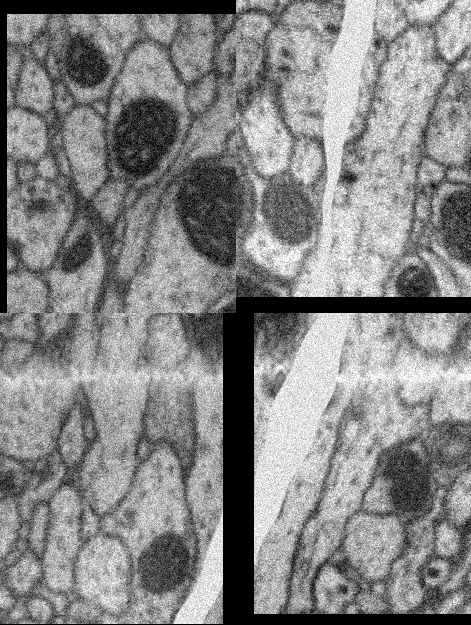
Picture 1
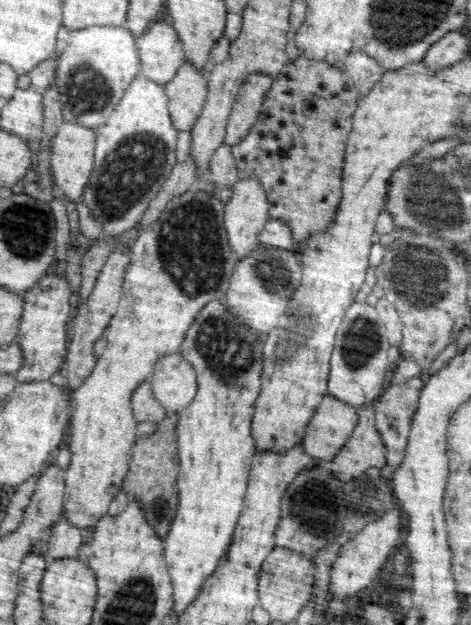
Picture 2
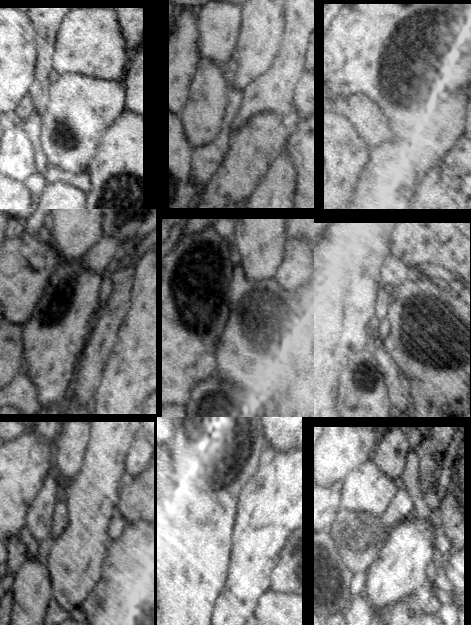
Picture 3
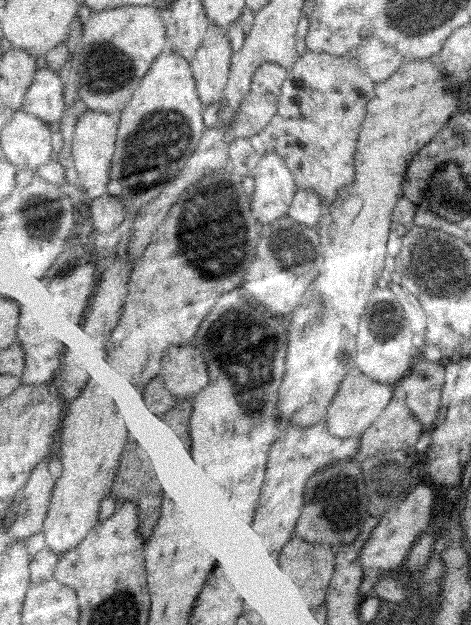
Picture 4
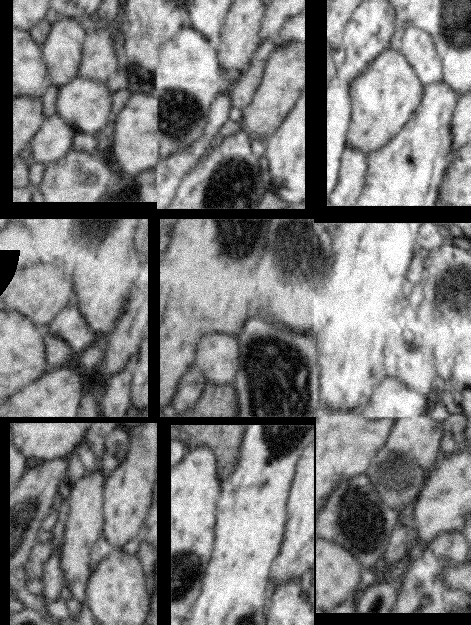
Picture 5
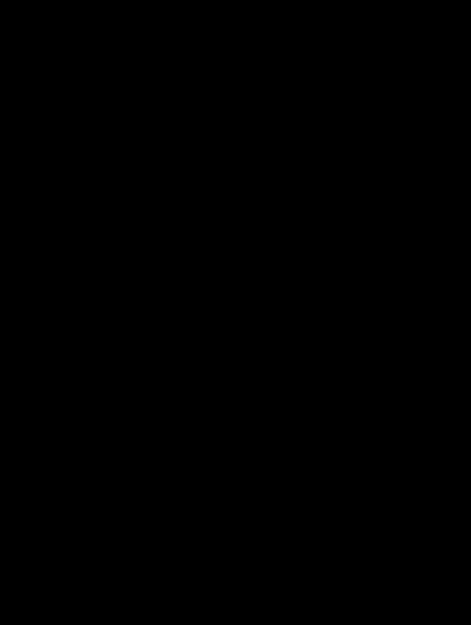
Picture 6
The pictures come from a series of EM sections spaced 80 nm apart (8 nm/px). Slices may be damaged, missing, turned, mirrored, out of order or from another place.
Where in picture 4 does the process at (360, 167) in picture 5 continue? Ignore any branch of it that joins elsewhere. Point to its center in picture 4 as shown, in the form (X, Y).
(307, 207)

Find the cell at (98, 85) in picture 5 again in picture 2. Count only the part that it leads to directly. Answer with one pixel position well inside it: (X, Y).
(7, 158)

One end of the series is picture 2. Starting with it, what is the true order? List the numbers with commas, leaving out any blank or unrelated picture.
2, 4, 1, 3, 5

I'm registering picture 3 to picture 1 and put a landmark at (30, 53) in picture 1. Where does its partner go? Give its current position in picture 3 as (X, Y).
(9, 124)

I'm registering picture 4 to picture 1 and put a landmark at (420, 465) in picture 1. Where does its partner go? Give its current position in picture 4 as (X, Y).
(356, 495)

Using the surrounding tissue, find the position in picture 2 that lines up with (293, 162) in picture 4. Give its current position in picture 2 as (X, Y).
(276, 177)

